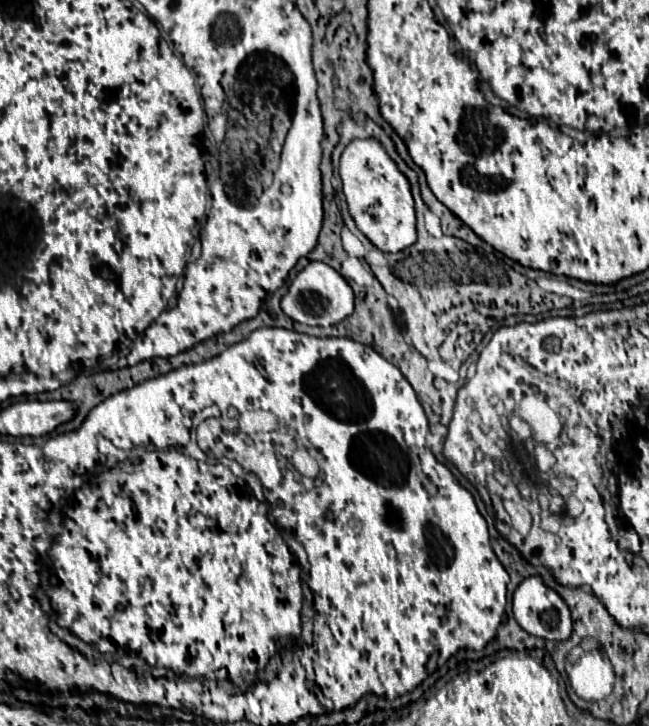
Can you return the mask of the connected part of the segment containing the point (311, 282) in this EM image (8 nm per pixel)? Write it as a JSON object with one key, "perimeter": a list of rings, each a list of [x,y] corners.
{"perimeter":[[[312,261],[312,263],[308,263],[308,267],[304,271],[300,271],[296,275],[288,293],[282,297],[280,305],[282,305],[282,311],[298,323],[330,327],[330,325],[340,323],[344,317],[352,315],[354,291],[336,269],[332,269],[330,265],[326,265],[322,261]]]}

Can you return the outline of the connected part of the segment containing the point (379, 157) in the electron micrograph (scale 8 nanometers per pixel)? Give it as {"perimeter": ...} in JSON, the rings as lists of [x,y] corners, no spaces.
{"perimeter":[[[354,139],[340,157],[340,177],[356,227],[386,253],[398,253],[416,241],[416,211],[408,179],[378,139]]]}

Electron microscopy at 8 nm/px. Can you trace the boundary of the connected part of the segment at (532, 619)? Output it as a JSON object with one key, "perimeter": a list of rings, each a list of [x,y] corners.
{"perimeter":[[[540,575],[526,577],[518,589],[514,591],[514,617],[518,625],[528,631],[530,635],[542,637],[542,639],[552,639],[552,641],[564,641],[572,633],[572,619],[570,619],[570,609],[564,603],[564,599],[550,589]]]}

